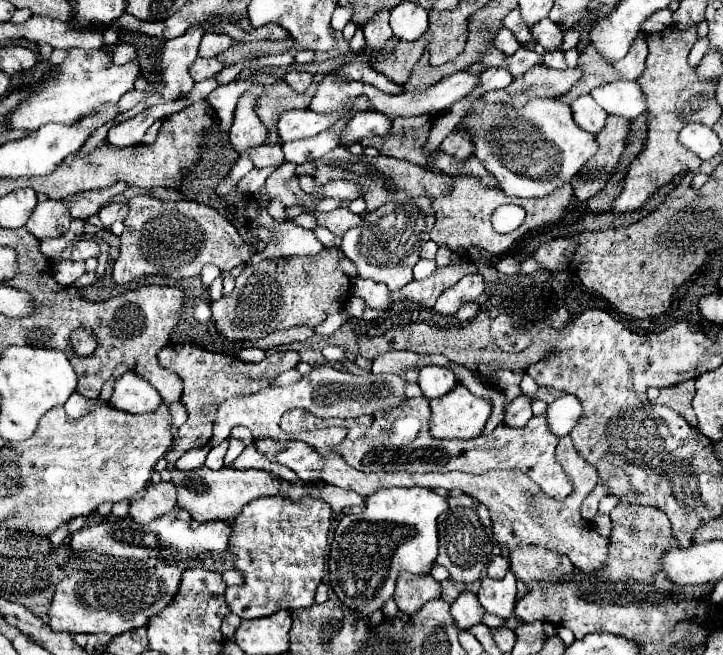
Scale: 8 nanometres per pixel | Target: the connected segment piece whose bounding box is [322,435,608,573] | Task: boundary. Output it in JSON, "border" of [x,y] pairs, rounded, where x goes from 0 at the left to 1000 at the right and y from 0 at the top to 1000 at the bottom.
{"border":[[[788,664],[775,667],[775,676],[769,682],[769,704],[777,710],[783,725],[794,737],[794,753],[788,762],[780,765],[766,765],[755,759],[741,737],[733,734],[733,728],[716,716],[697,716],[697,719],[675,719],[667,725],[653,725],[653,722],[633,722],[633,719],[620,719],[620,722],[562,722],[562,719],[545,719],[545,722],[501,722],[487,716],[484,710],[473,707],[470,698],[456,698],[445,695],[451,701],[451,716],[445,716],[445,731],[456,740],[467,740],[476,747],[487,747],[498,753],[501,759],[509,759],[523,750],[523,744],[614,744],[620,750],[625,747],[639,747],[645,756],[653,756],[664,768],[669,768],[680,786],[680,805],[683,805],[683,820],[689,829],[700,838],[714,835],[714,832],[747,832],[758,835],[763,841],[786,847],[791,863],[808,875],[819,875],[830,869],[838,856],[838,832],[841,823],[827,817],[827,811],[820,805],[819,797],[811,795],[804,788],[805,765],[816,756],[816,750],[827,737],[827,719],[822,710],[816,710],[791,679]]]}

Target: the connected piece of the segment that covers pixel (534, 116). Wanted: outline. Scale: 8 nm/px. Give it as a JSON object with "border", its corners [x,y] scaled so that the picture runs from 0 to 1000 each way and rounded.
{"border":[[[739,148],[733,151],[733,157],[722,163],[705,163],[689,157],[672,160],[667,157],[667,151],[656,151],[647,173],[639,179],[639,185],[631,194],[650,206],[656,218],[656,240],[667,246],[667,252],[683,267],[683,273],[689,276],[689,289],[705,301],[752,301],[763,295],[769,285],[788,279],[788,273],[827,227],[822,209],[805,200],[794,188],[788,163],[772,151]]]}

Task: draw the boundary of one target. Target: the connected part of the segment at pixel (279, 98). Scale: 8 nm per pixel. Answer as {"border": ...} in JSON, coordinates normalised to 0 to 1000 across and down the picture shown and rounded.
{"border":[[[385,124],[382,130],[368,133],[368,145],[360,151],[357,176],[371,197],[382,197],[382,185],[396,169],[426,166],[434,142],[440,139],[440,127],[432,127],[420,142],[409,142],[396,124]]]}

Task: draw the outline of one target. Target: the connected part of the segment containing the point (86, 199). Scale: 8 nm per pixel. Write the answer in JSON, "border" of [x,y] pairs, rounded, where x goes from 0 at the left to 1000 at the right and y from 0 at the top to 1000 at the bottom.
{"border":[[[160,279],[149,289],[138,289],[138,292],[122,292],[122,295],[108,295],[97,304],[91,304],[97,310],[97,328],[100,334],[124,334],[127,328],[133,328],[147,310],[155,307],[158,298],[172,295],[180,282],[174,279]]]}

